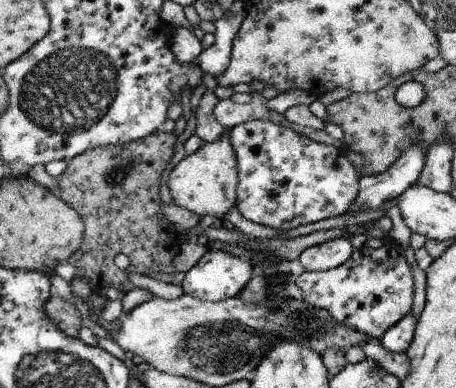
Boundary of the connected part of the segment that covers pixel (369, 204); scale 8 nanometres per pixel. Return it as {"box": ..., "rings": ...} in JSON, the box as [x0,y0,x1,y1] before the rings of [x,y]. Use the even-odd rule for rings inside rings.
{"box":[348,143,427,213],"rings":[[[413,143],[401,154],[400,160],[384,173],[363,176],[360,180],[358,198],[348,212],[351,213],[354,207],[376,211],[384,202],[400,197],[406,189],[416,184],[425,168],[427,154],[426,148]]]}

